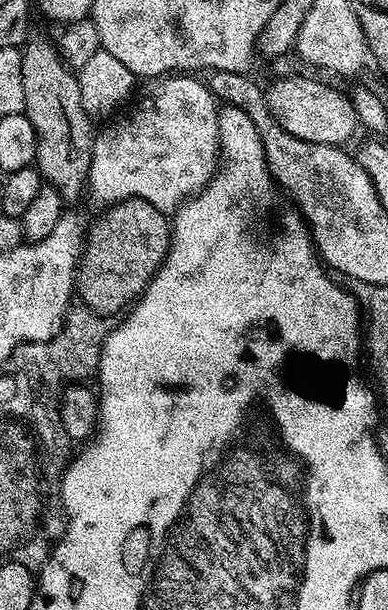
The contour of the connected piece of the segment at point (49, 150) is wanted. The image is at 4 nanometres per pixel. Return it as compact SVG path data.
M35 39L28 40L27 44L22 46L21 49L23 58L21 59L21 75L23 76L23 86L25 87L25 103L23 108L26 112L29 123L33 125L33 131L35 132L35 159L33 162L34 168L39 170L39 176L43 178L44 182L48 185L52 185L53 188L62 195L64 202L71 203L71 200L78 195L79 192L84 192L87 183L87 172L91 166L91 152L95 146L95 139L97 136L96 130L93 126L93 120L88 115L81 103L81 90L78 87L78 76L72 70L67 68L67 64L63 61L63 56L59 53L58 48L54 44L51 45L47 41L35 41Z

